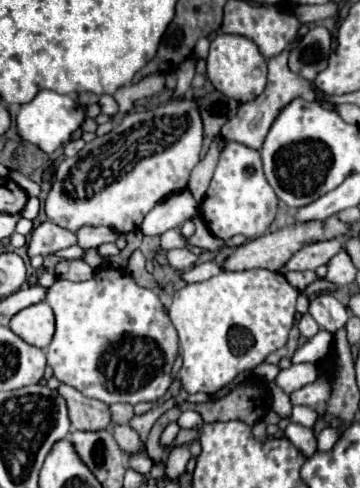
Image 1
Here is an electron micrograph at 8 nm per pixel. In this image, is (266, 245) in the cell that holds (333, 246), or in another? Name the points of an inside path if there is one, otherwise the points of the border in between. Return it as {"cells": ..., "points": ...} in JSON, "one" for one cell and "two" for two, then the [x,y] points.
{"cells":"two","points":[[286,265],[294,253],[297,253],[302,247],[310,245],[310,243],[327,241],[328,239],[334,239],[334,237],[343,238]]}

